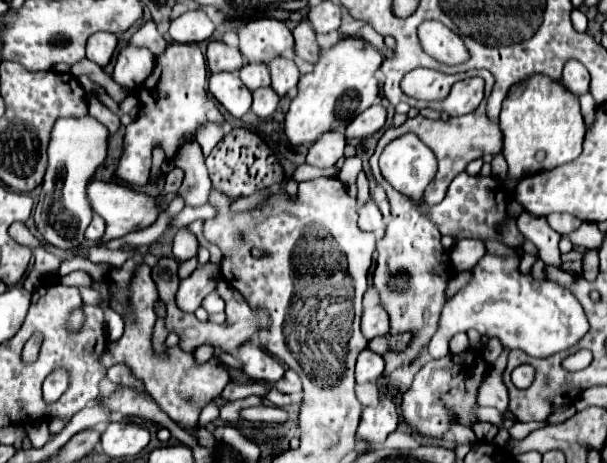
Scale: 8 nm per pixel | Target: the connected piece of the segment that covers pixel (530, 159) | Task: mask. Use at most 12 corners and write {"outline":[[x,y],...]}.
{"outline":[[538,73],[502,103],[508,177],[578,159],[578,99]]}

